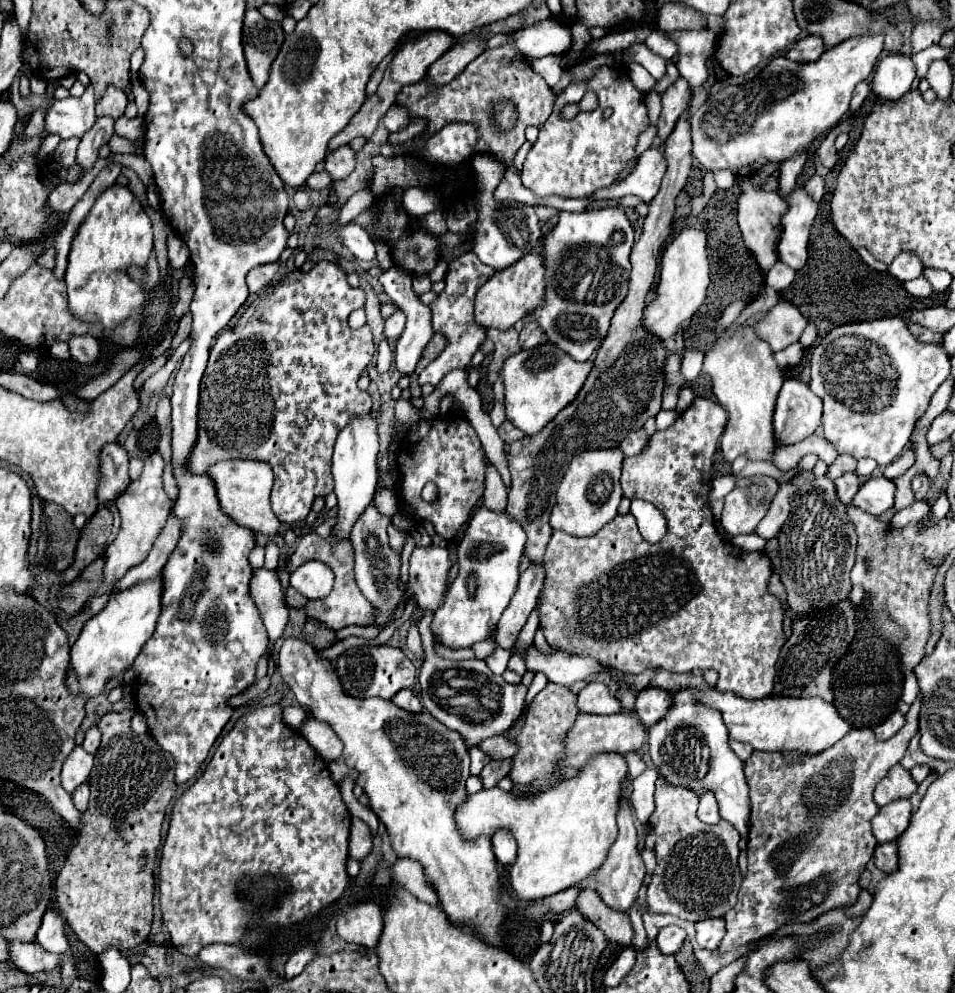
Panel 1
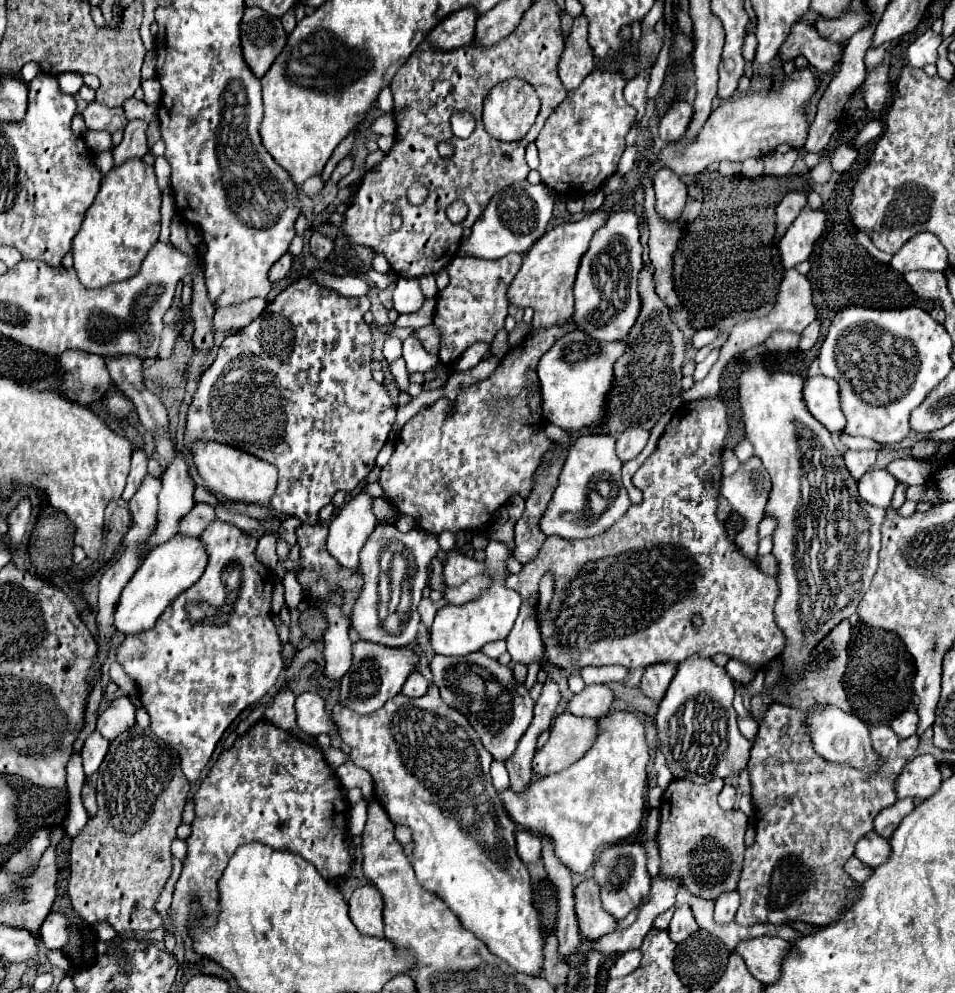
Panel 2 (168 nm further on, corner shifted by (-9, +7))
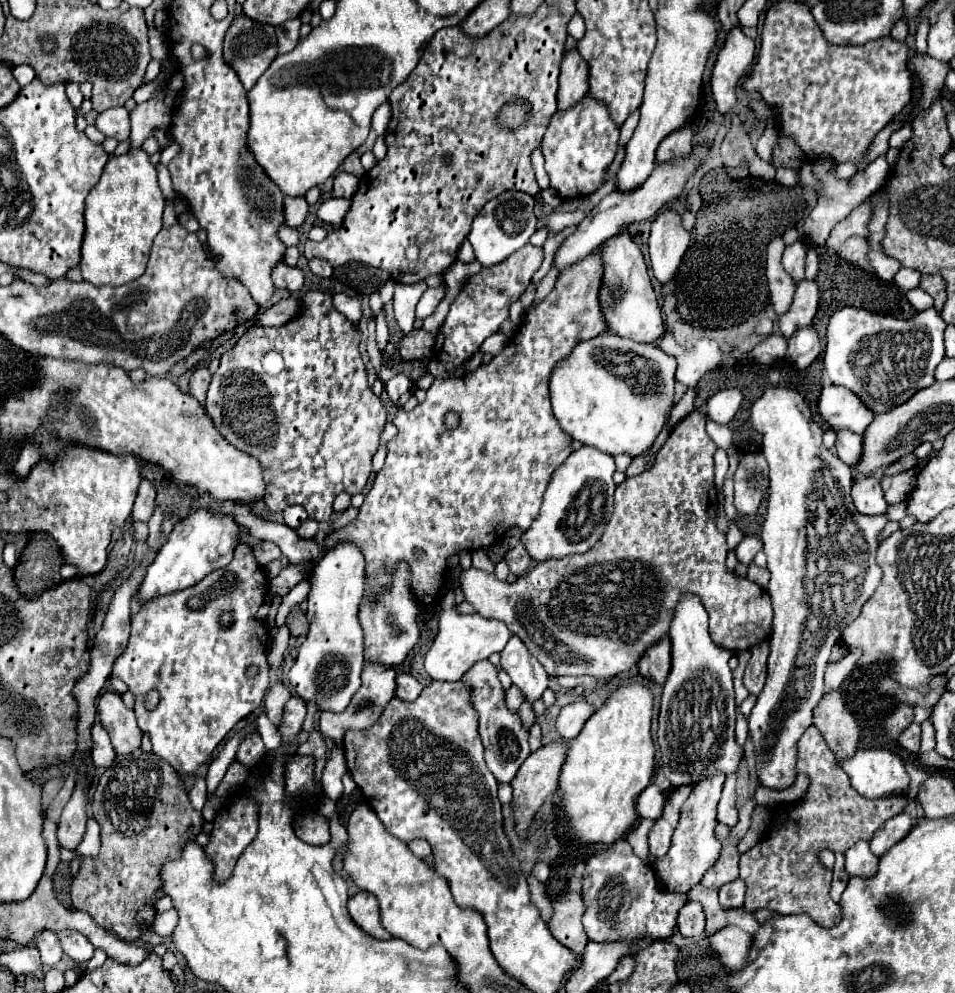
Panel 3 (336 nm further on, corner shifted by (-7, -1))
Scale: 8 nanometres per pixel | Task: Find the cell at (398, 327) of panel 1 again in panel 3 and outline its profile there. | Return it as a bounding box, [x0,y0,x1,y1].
[414,284,446,318]

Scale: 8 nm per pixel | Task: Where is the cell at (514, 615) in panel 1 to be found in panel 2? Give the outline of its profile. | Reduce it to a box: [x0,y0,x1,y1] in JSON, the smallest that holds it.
[506,602,544,666]

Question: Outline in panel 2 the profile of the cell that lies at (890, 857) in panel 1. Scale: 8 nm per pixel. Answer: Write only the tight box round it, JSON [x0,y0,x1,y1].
[854,832,890,866]

